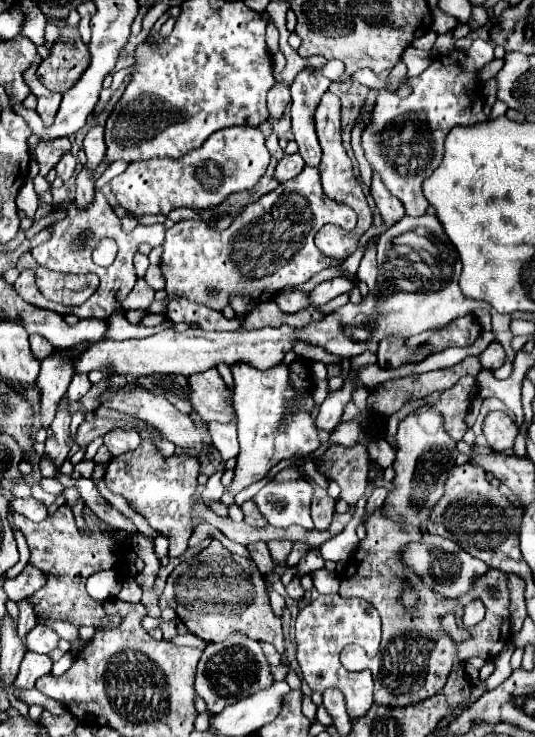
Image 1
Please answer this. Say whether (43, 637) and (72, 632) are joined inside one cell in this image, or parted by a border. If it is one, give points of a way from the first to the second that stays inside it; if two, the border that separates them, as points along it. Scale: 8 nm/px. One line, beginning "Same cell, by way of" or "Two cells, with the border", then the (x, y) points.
Two cells, with the border (38, 623), (43, 624), (44, 626), (47, 626), (48, 628), (54, 630), (54, 632), (56, 632), (56, 634), (58, 634), (58, 636), (61, 639)

